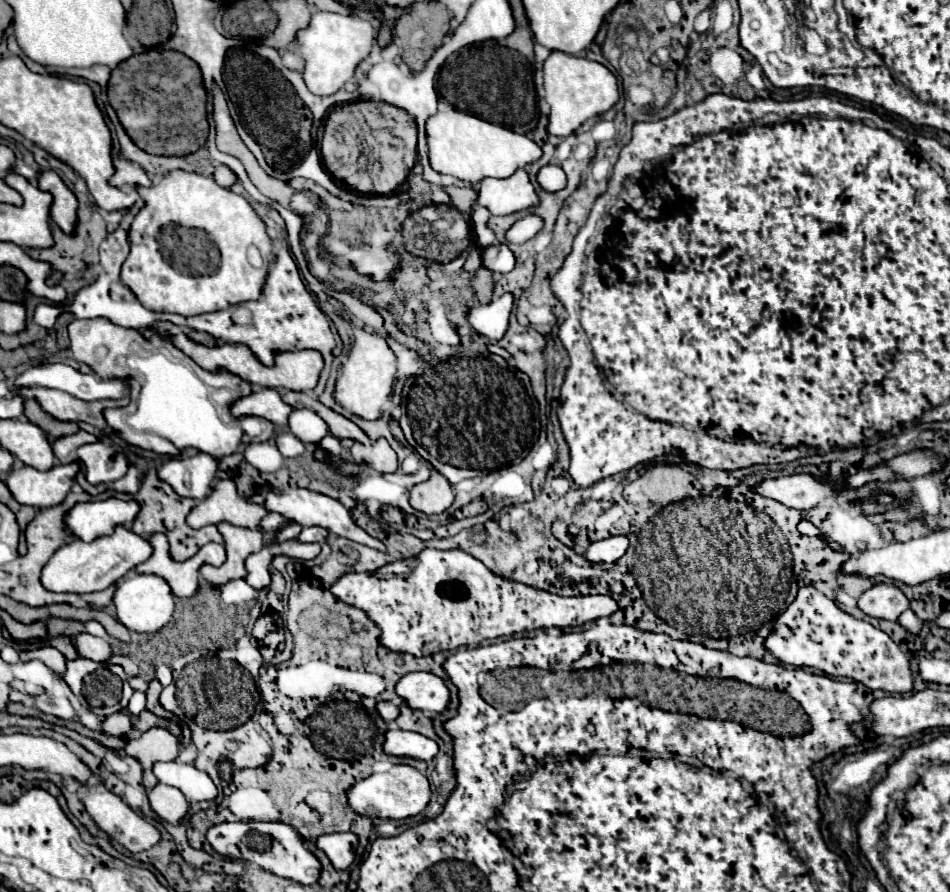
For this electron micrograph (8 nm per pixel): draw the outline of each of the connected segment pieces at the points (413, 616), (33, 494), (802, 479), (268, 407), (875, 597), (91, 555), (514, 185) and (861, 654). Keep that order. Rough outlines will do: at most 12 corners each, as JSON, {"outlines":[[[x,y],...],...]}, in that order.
{"outlines":[[[424,548],[332,594],[394,652],[610,616],[610,596],[562,598]],[[78,464],[24,466],[6,486],[20,504],[48,508],[68,494]],[[810,474],[766,478],[750,488],[788,508],[810,510],[834,488]],[[254,390],[230,406],[234,418],[258,416],[288,426],[292,408],[276,390]],[[876,584],[858,598],[872,618],[898,620],[910,606],[896,586]],[[126,526],[74,538],[42,568],[50,592],[98,592],[148,560]],[[524,168],[484,178],[476,202],[494,216],[540,204]],[[798,590],[764,646],[870,690],[914,690],[882,630]]]}

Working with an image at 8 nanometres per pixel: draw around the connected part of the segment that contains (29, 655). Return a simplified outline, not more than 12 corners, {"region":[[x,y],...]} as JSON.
{"region":[[52,646],[20,652],[20,660],[42,660],[64,674],[66,658]]}

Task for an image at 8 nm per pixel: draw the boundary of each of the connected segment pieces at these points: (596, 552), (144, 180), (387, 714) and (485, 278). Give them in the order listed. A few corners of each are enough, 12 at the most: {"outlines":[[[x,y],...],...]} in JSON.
{"outlines":[[[626,536],[592,542],[590,564],[614,564],[626,554]],[[112,148],[114,176],[110,184],[150,186],[146,172],[120,156],[120,148]],[[378,702],[376,712],[386,724],[398,716],[398,708],[390,702]],[[484,266],[476,270],[472,286],[480,304],[490,304],[494,276]]]}

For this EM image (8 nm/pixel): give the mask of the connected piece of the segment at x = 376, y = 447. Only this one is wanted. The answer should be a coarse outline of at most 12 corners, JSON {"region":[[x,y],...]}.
{"region":[[384,438],[370,448],[356,442],[354,462],[366,462],[380,474],[398,470],[396,452]]}

